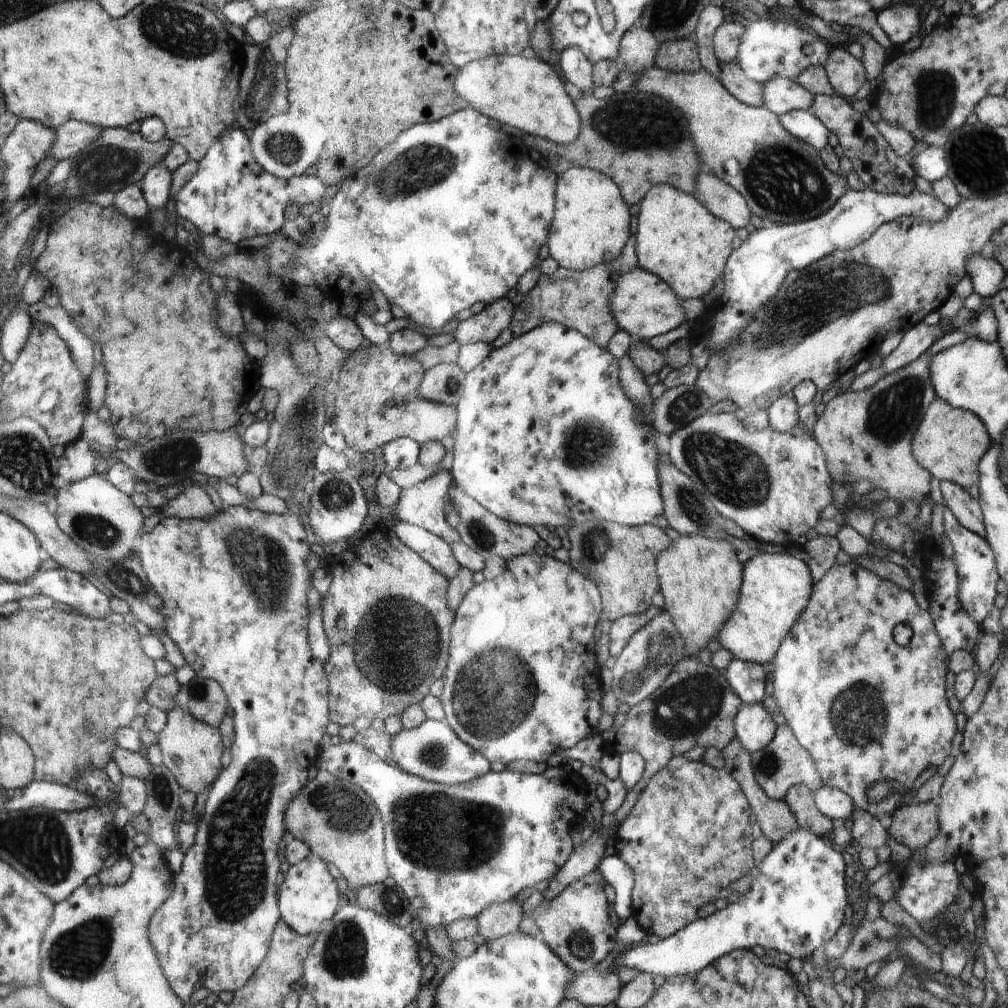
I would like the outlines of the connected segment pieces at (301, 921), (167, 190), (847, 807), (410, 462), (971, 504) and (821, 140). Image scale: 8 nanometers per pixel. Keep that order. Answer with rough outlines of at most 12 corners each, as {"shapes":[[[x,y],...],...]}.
{"shapes":[[[318,856],[283,875],[282,921],[301,935],[337,914],[338,886]],[[156,165],[142,187],[153,209],[166,208],[174,176]],[[828,785],[814,796],[818,810],[836,824],[856,808],[848,794]],[[402,437],[383,449],[386,471],[420,461],[421,443]],[[941,481],[946,507],[963,527],[987,538],[979,500]],[[810,110],[780,115],[781,125],[820,152],[833,143]]]}

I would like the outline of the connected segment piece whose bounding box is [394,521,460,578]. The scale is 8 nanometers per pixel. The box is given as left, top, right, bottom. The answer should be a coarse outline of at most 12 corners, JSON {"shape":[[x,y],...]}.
{"shape":[[400,521],[398,538],[453,578],[460,563],[451,546],[418,525]]}

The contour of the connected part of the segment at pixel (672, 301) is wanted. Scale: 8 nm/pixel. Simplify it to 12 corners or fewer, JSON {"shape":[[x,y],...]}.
{"shape":[[638,266],[619,273],[612,312],[649,341],[684,323],[673,287]]}

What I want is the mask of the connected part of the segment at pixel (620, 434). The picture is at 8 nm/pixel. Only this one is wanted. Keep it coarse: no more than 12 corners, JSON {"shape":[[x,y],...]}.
{"shape":[[552,320],[466,373],[451,476],[519,525],[662,512],[652,420]]}

